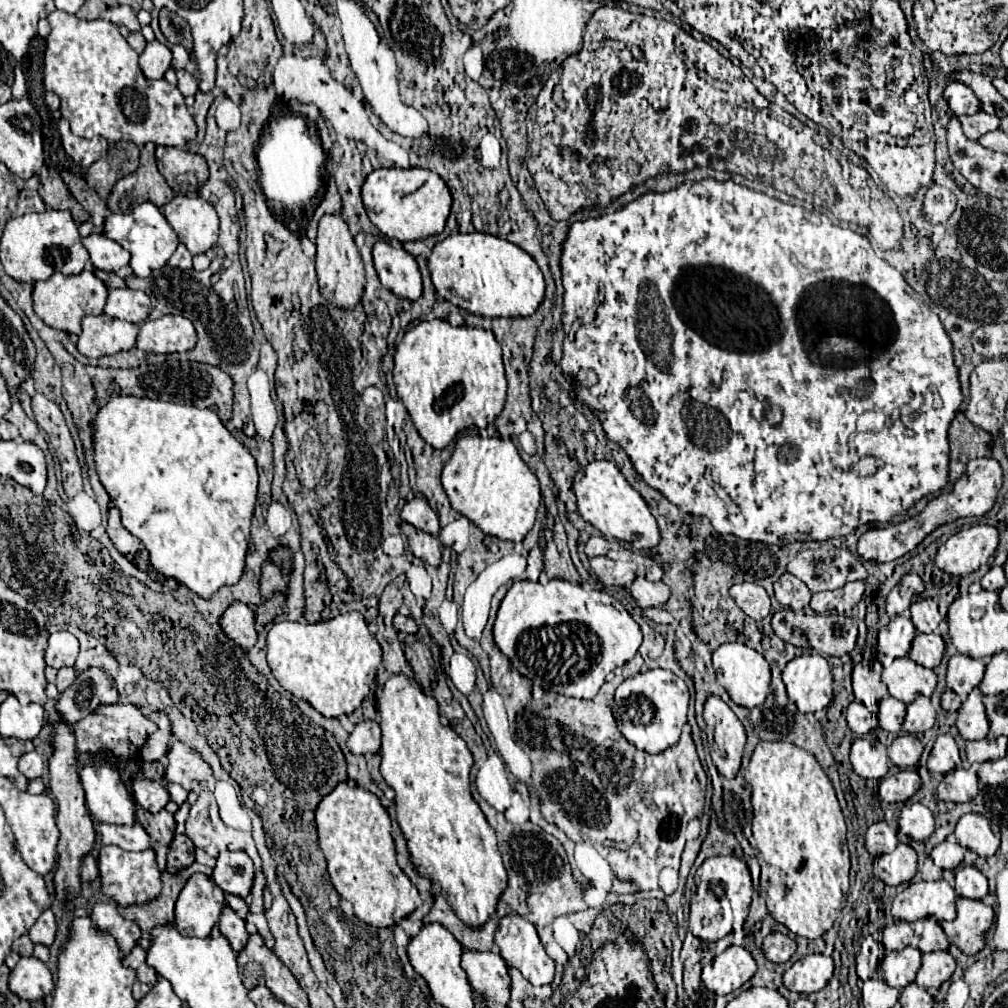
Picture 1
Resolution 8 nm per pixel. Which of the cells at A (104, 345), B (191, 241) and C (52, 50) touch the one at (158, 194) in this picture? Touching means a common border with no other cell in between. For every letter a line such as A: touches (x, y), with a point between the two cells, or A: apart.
A: apart
B: touches (167, 201)
C: touches (147, 143)

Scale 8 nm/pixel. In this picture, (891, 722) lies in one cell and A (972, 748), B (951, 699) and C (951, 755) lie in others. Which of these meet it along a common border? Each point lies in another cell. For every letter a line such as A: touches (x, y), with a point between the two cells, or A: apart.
A: apart
B: apart
C: apart

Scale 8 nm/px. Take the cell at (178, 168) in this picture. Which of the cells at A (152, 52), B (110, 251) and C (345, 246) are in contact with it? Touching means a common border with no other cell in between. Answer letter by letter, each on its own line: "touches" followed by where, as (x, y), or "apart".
A: apart
B: apart
C: apart

